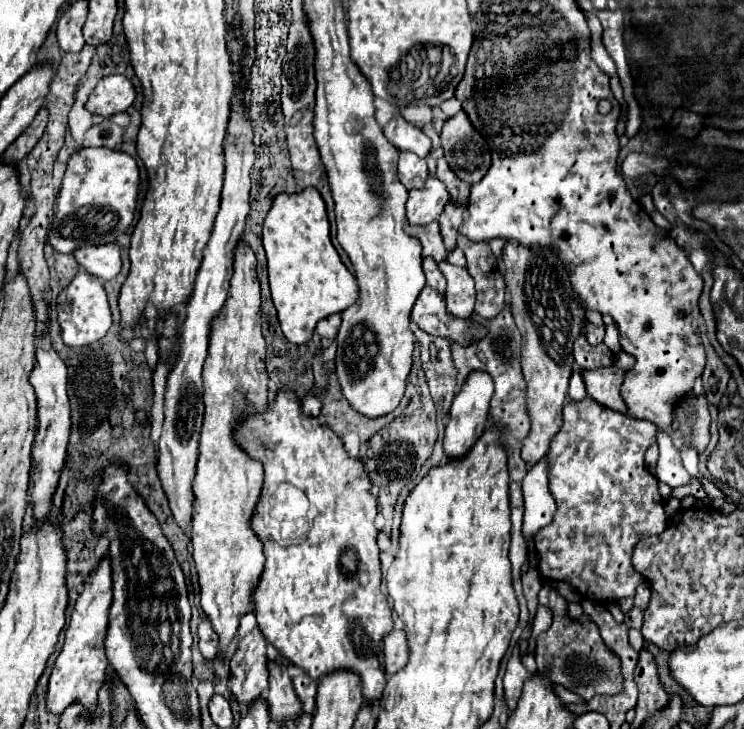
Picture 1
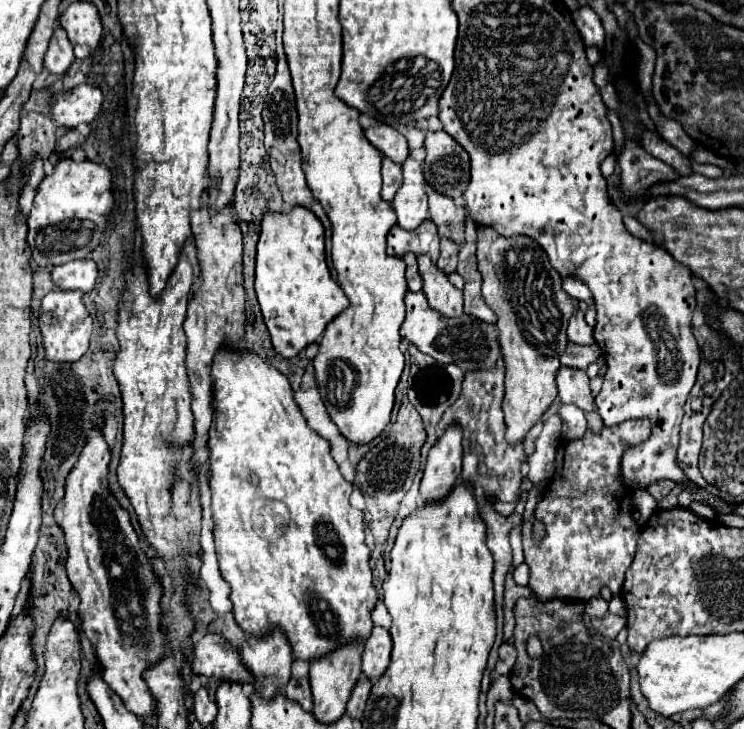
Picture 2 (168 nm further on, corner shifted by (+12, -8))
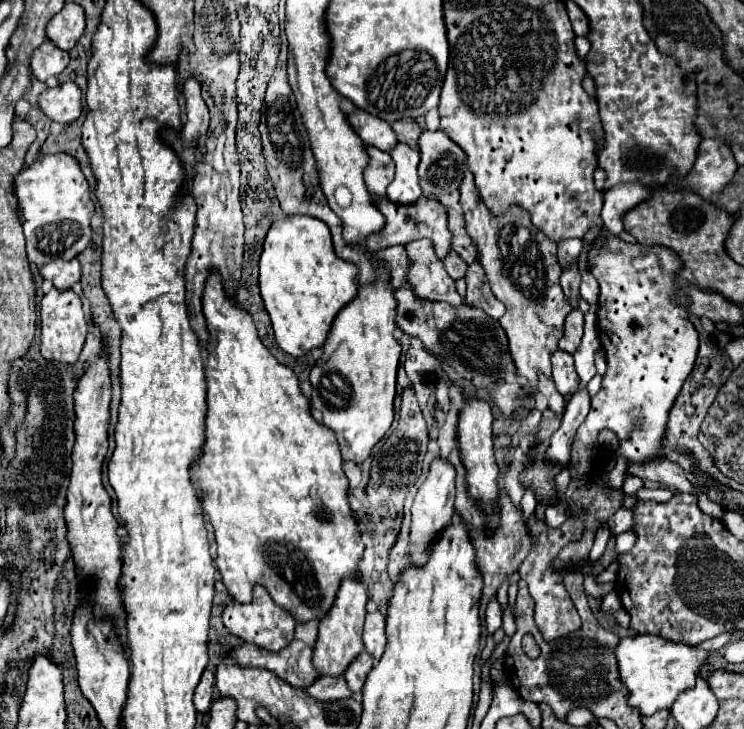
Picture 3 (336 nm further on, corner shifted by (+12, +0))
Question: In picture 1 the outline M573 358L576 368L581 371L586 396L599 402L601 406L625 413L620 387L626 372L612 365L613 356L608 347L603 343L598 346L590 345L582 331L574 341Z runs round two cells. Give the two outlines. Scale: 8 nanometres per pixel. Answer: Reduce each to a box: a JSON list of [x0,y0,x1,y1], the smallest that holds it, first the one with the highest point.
[[573,331,613,370],[580,365,626,412]]

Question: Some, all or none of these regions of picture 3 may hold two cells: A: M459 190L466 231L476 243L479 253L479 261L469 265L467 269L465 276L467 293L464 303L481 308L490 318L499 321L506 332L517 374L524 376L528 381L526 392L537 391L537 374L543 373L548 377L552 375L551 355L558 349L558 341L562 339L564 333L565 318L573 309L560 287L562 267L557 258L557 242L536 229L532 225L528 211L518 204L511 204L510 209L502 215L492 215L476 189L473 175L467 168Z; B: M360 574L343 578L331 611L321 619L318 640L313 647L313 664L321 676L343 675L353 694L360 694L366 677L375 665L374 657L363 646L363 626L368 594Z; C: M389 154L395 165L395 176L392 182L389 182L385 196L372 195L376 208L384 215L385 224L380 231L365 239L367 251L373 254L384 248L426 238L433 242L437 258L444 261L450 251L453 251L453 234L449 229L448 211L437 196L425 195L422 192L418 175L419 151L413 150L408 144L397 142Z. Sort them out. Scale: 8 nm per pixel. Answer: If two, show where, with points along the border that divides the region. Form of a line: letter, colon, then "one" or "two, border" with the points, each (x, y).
A: two, border (479, 261), (478, 263), (487, 277), (491, 291), (504, 304), (505, 310), (499, 320)
B: two, border (365, 649), (347, 665), (343, 674)
C: two, border (423, 193), (411, 204), (397, 204), (385, 196)

